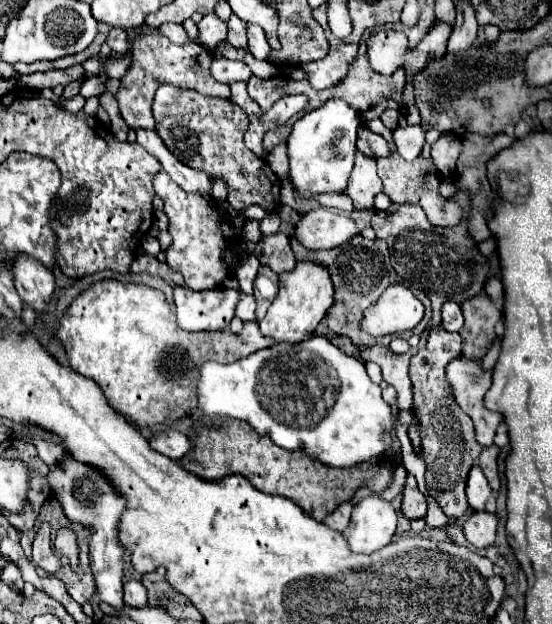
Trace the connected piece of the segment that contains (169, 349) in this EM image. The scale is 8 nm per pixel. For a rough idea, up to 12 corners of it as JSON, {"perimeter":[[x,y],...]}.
{"perimeter":[[100,280],[62,316],[70,366],[142,428],[194,406],[196,364],[274,344],[186,334],[164,292]]}

